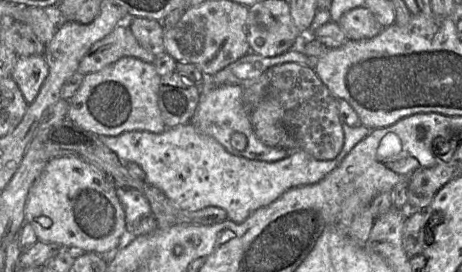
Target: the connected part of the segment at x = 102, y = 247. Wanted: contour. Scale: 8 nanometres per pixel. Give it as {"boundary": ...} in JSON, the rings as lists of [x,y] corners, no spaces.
{"boundary":[[[71,156],[50,159],[31,186],[24,208],[25,223],[30,223],[39,241],[51,242],[77,252],[112,255],[127,239],[127,225],[116,187],[91,164]]]}

